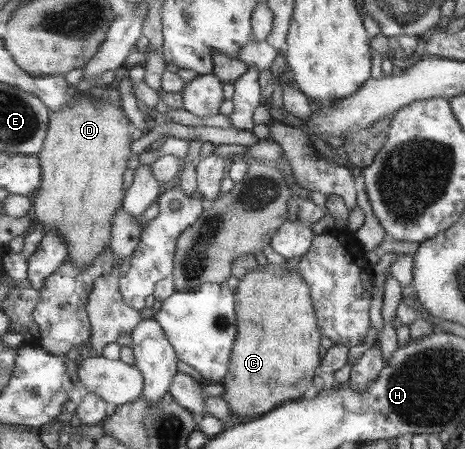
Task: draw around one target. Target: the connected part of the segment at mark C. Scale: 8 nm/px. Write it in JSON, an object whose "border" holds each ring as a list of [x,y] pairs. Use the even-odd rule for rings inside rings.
{"border":[[[269,264],[266,267],[259,266],[257,270],[248,273],[244,278],[239,281],[236,287],[236,302],[237,302],[237,322],[238,322],[238,338],[232,351],[230,368],[228,374],[221,382],[224,385],[224,392],[221,398],[229,405],[230,412],[234,421],[246,422],[251,421],[265,414],[272,412],[275,408],[282,406],[285,402],[292,402],[293,400],[300,400],[302,397],[311,393],[312,380],[316,376],[316,370],[320,368],[321,361],[323,360],[320,350],[320,334],[319,322],[316,314],[316,309],[313,305],[312,293],[301,272],[288,270],[285,268],[285,264]]]}

